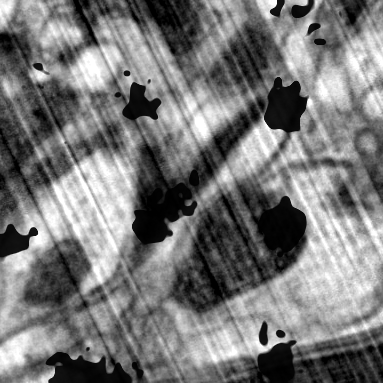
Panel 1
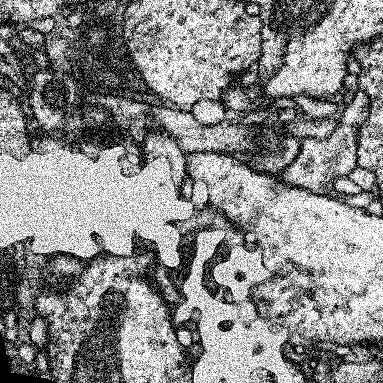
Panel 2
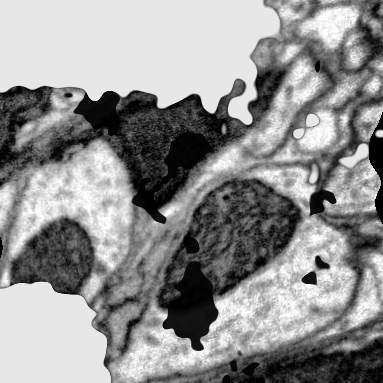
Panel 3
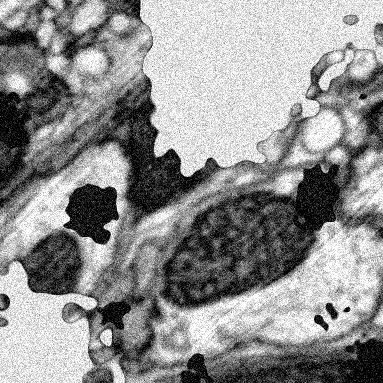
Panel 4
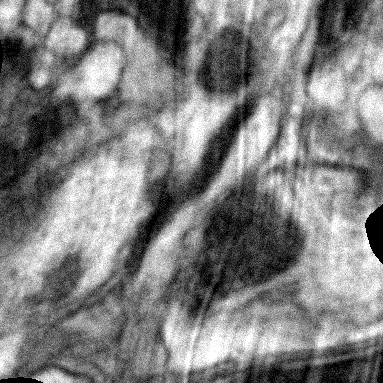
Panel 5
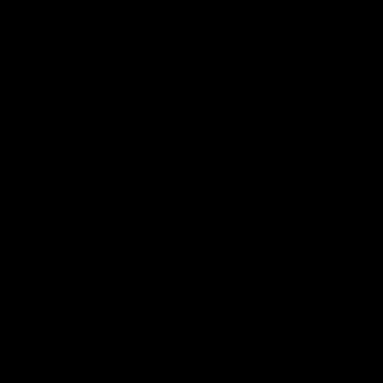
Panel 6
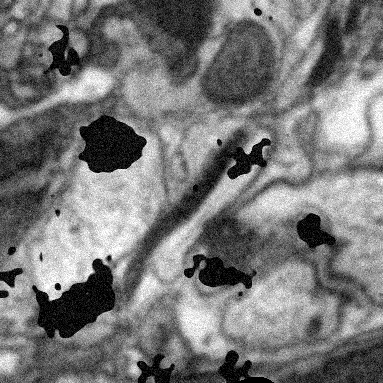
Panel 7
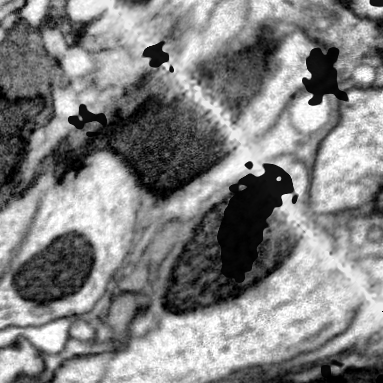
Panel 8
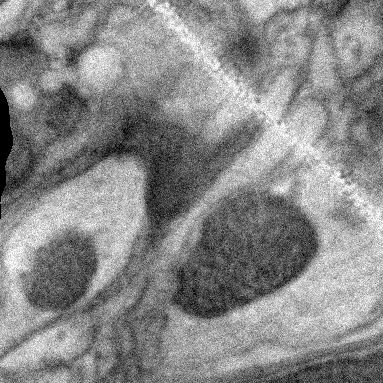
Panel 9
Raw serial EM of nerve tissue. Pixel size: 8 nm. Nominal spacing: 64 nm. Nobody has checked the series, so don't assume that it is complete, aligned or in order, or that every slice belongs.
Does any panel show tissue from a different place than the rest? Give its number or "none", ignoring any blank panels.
2

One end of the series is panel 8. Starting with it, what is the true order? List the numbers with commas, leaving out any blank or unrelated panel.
8, 3, 4, 9, 1, 5, 7

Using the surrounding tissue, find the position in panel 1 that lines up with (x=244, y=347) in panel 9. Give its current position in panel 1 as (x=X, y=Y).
(x=230, y=340)

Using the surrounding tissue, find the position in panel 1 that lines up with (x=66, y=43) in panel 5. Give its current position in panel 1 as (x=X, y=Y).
(x=62, y=41)

